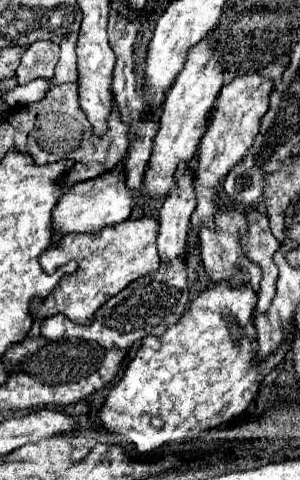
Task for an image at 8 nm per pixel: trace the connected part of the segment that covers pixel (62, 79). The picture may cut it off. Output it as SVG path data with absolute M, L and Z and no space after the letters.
M69 34L63 42L61 42L61 58L59 64L55 68L55 76L51 78L51 82L57 84L65 84L65 82L77 82L77 54L75 54L75 46L77 46L77 34Z

